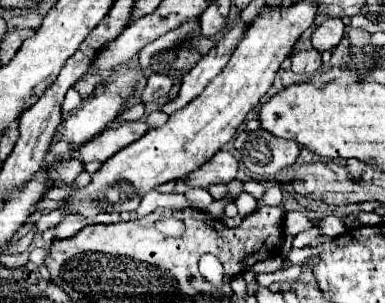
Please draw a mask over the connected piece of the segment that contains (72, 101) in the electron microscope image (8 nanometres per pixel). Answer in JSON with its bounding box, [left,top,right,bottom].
[62,89,82,115]

